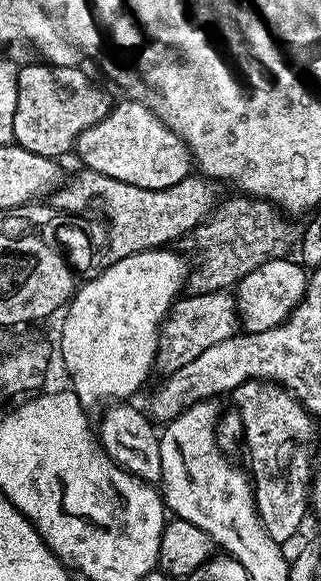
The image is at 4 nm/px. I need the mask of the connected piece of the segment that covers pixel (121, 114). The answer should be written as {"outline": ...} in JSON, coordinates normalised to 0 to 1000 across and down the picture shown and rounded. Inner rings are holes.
{"outline":[[[383,170],[346,182],[321,205],[268,219],[237,239],[234,269],[249,269],[249,284],[290,291],[318,301],[343,301],[343,308],[368,308],[380,315],[405,315],[445,325],[514,325],[542,322],[570,305],[592,298],[592,265],[583,251],[567,248],[536,225],[520,222],[467,189],[408,170]]]}

